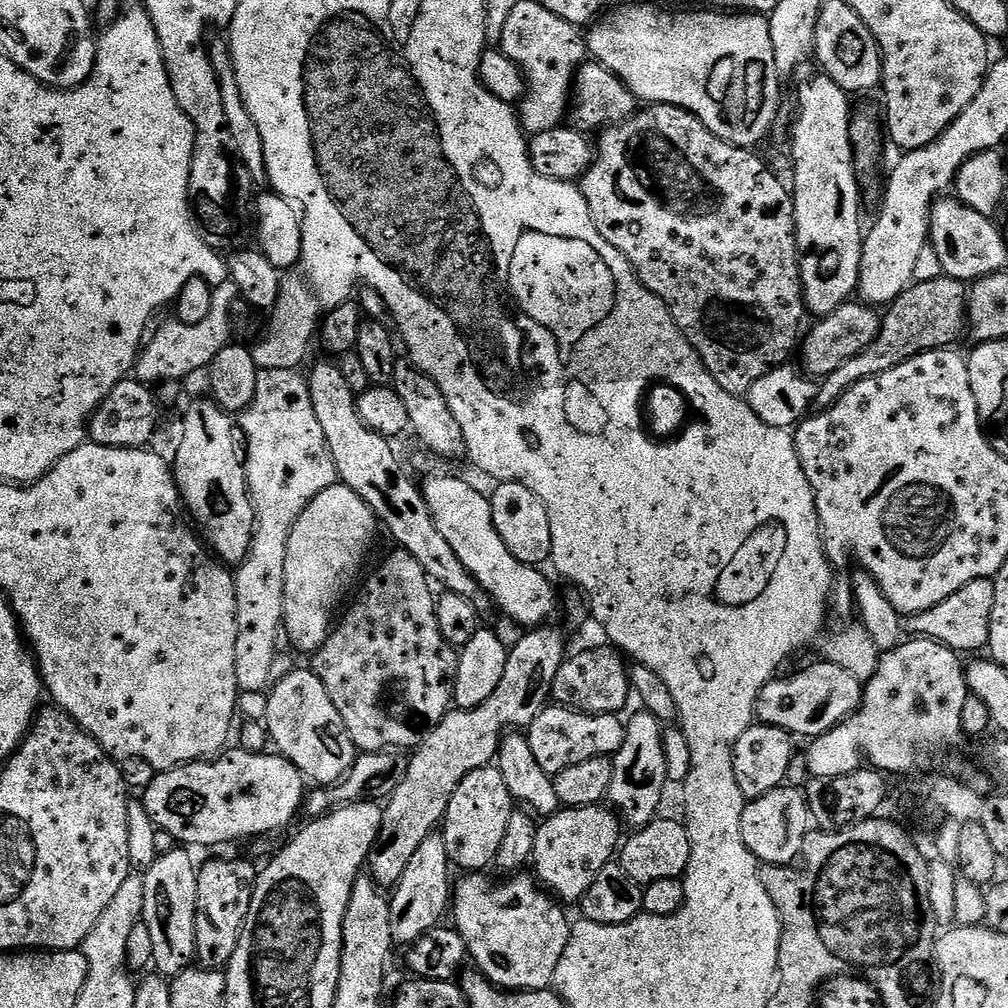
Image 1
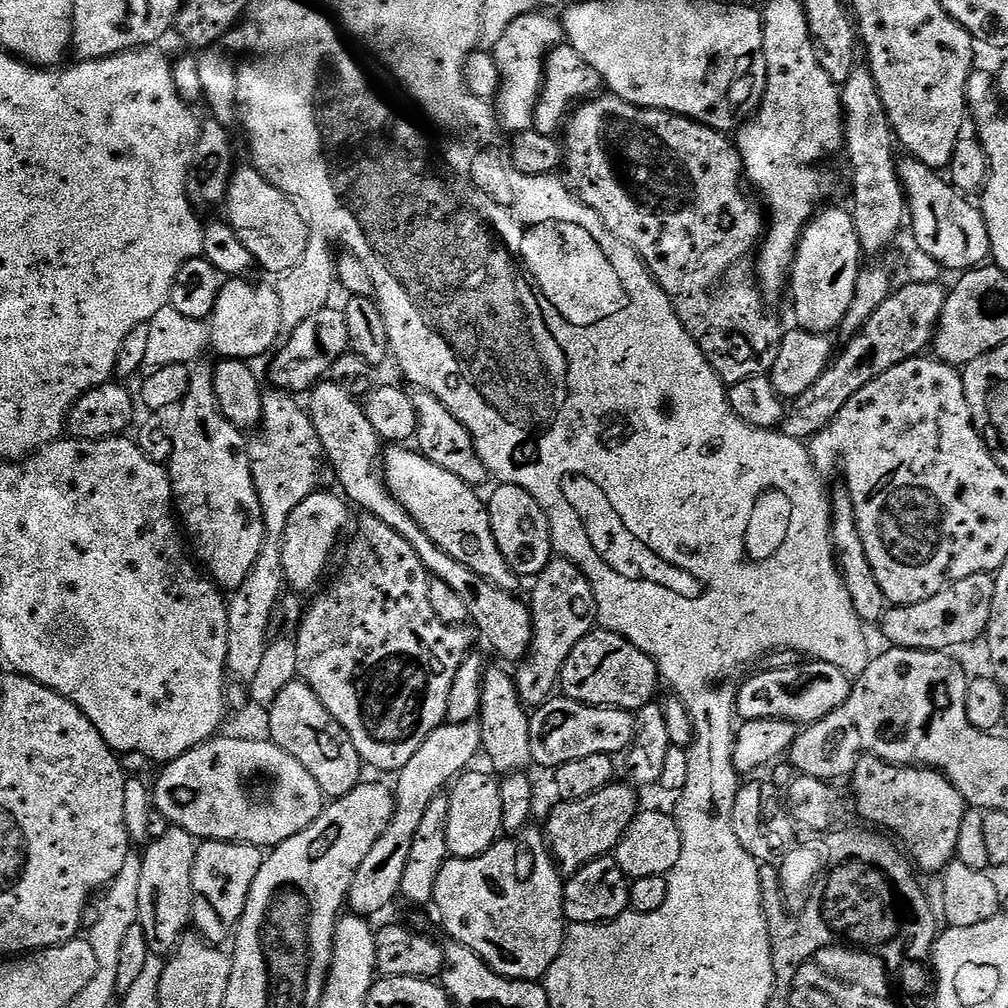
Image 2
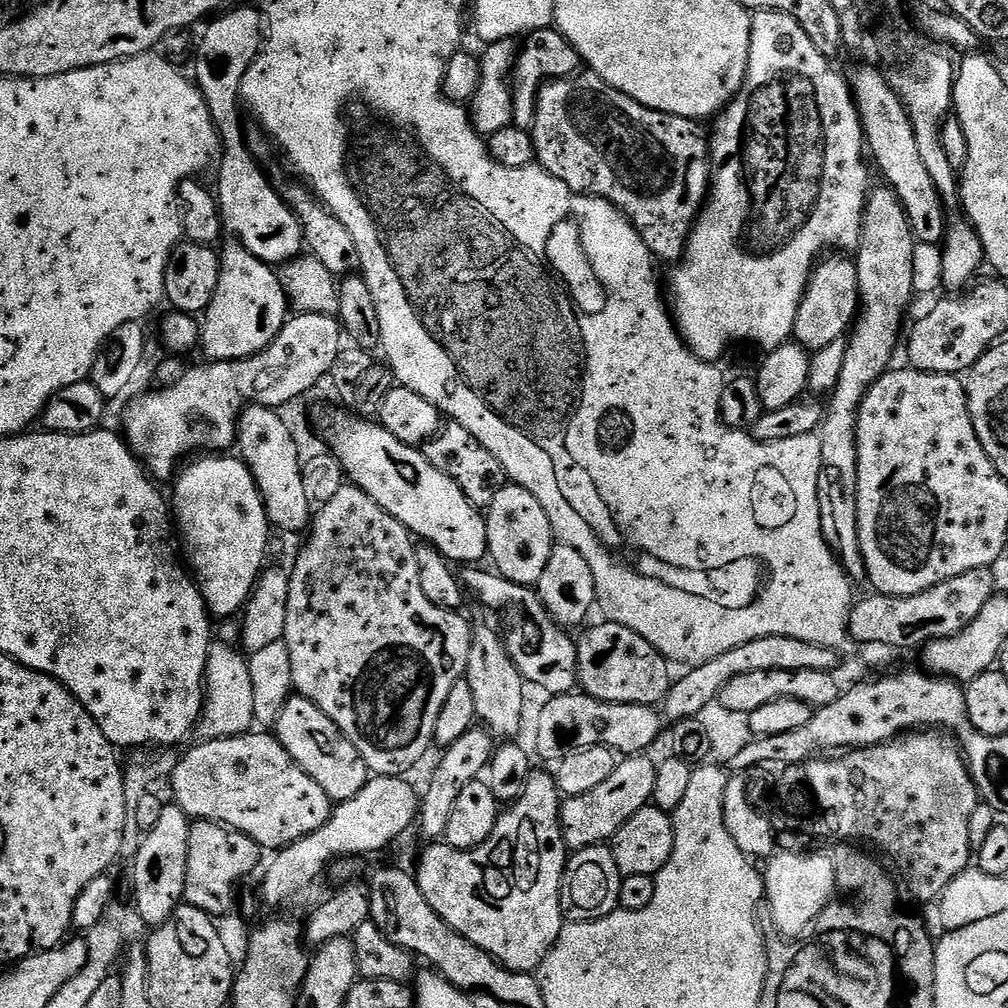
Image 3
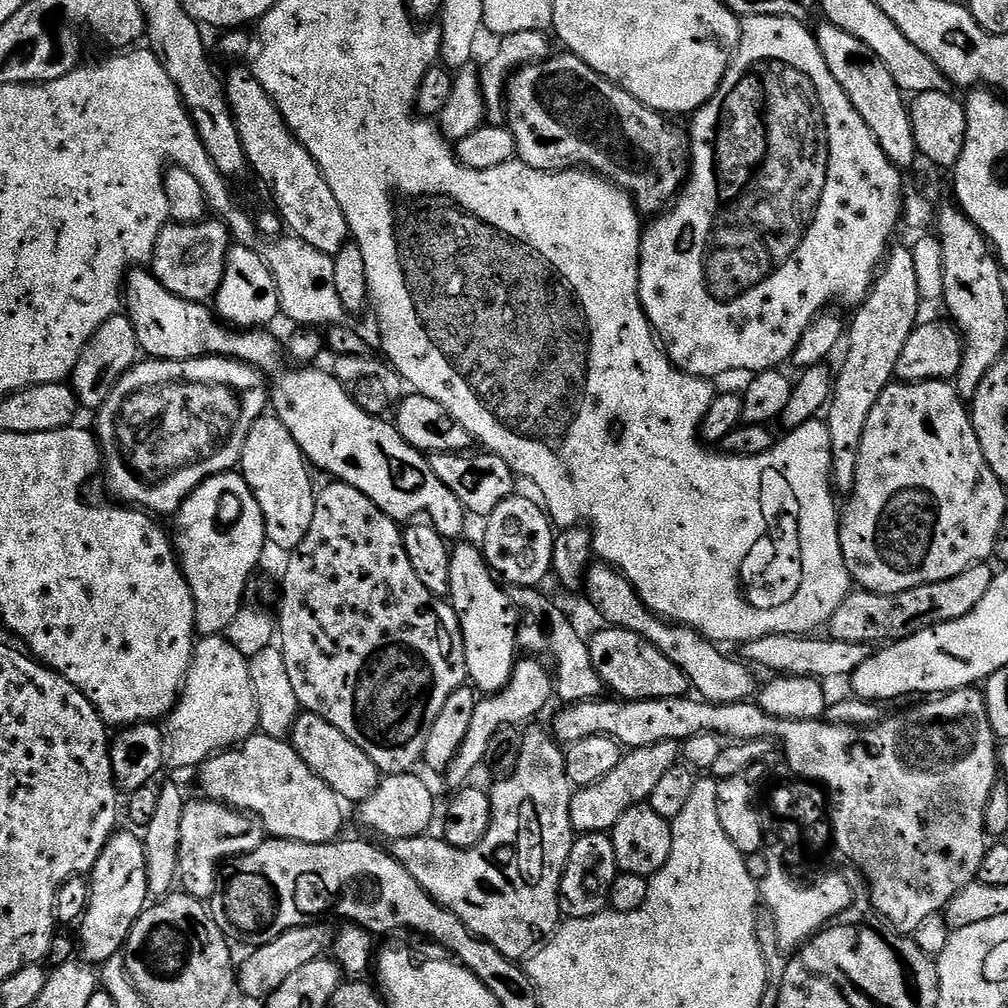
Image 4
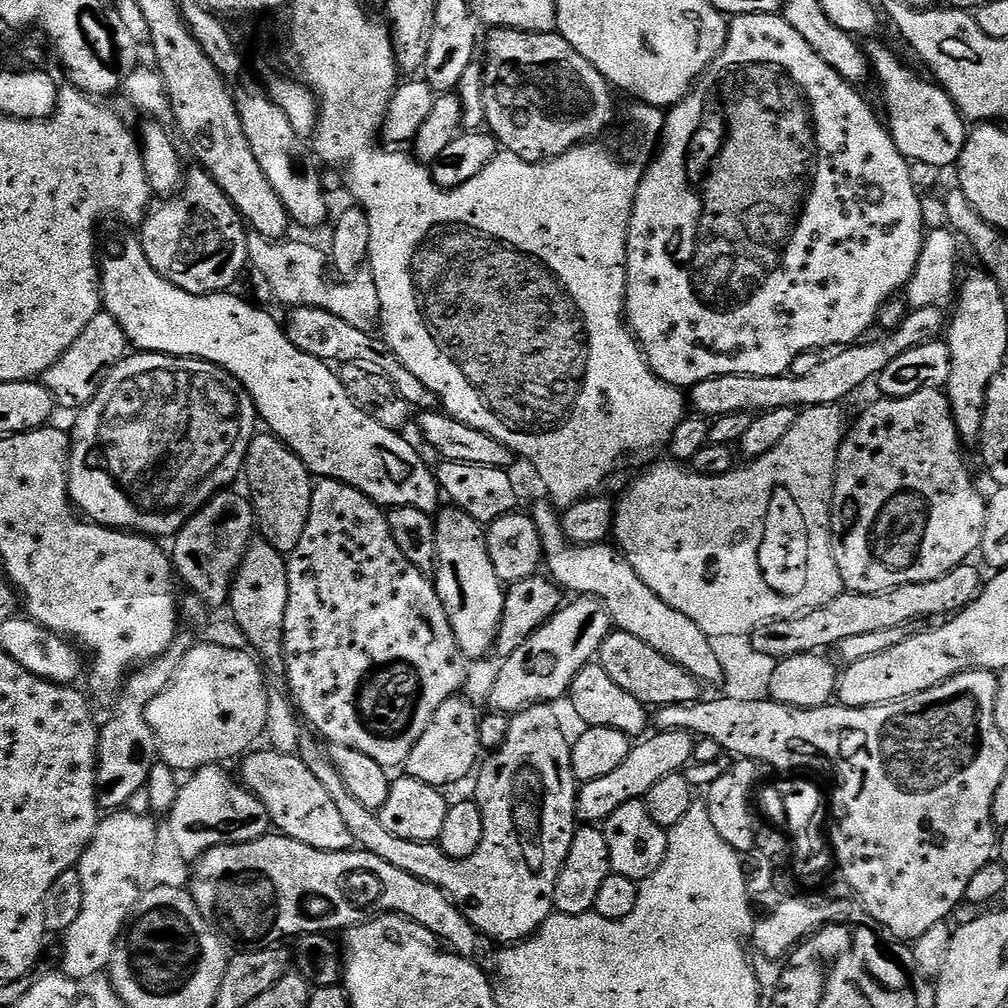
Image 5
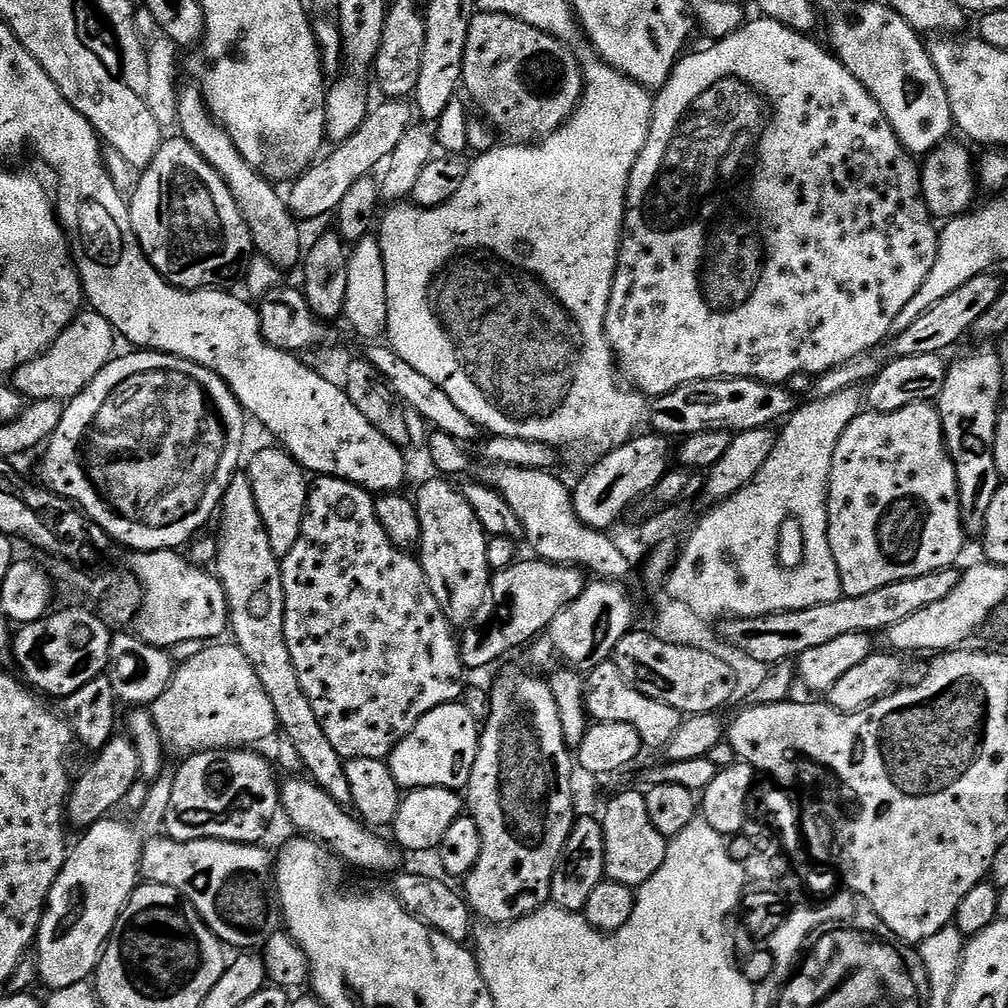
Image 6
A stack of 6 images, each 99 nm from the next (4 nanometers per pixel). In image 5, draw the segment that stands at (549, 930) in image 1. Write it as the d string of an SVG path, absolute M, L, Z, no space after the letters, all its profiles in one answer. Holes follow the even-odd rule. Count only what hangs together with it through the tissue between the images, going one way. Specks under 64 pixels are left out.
M541 702L515 713L509 719L509 732L505 740L488 756L488 761L483 761L484 769L482 764L479 769L480 777L479 772L475 777L477 780L474 793L476 805L482 810L482 842L478 850L474 850L474 854L470 854L470 858L465 860L424 860L425 845L390 834L390 830L382 826L379 815L373 809L362 806L362 802L358 802L358 798L354 798L354 794L346 790L346 782L342 780L338 766L334 766L329 749L315 735L312 737L304 734L300 738L298 755L310 774L314 774L314 778L318 778L322 786L326 786L326 794L334 798L334 806L338 806L338 811L342 813L342 819L346 822L353 841L363 851L382 858L382 862L390 862L390 866L398 866L398 870L406 870L406 874L414 874L438 886L475 926L477 933L484 935L485 932L490 939L501 940L501 945L511 946L534 935L548 917L553 915L552 899L558 874L566 862L570 842L578 827L578 781L572 769L572 745L570 736L564 733L564 728L560 725L559 714L552 708L555 707L551 703Z

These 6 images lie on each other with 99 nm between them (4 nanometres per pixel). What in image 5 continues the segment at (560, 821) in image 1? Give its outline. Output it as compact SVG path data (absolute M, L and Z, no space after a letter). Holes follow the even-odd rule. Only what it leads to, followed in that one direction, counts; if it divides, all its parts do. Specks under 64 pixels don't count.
M660 730L655 734L657 736L649 735L647 738L633 743L630 754L626 754L622 766L616 767L614 771L605 774L602 778L586 780L579 785L576 794L576 814L581 821L592 826L599 825L608 820L610 814L614 814L614 810L618 810L618 806L647 796L654 785L662 782L662 778L675 772L683 773L693 763L697 737L693 736L691 732Z

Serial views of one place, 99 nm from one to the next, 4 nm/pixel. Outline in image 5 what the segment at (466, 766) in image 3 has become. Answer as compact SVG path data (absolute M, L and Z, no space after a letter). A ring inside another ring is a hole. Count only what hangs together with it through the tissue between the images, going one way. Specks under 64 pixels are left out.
M582 596L573 599L573 604L565 603L560 611L556 612L546 623L526 638L514 654L503 657L500 673L496 676L496 681L492 684L492 689L488 692L488 700L493 709L500 713L515 714L524 708L530 708L534 704L541 702L557 702L569 695L574 678L587 664L593 663L600 655L600 647L608 633L613 631L614 625L608 608L600 600L595 600L593 596Z

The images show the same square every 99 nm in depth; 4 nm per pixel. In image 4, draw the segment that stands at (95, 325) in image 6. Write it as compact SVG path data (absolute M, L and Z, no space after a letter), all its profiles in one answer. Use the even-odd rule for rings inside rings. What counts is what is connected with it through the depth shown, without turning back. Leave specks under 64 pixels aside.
M117 314L102 322L102 326L98 326L98 330L82 350L70 377L70 387L76 393L81 409L101 408L106 398L110 398L110 390L114 390L117 382L132 369L140 355L138 334L134 334L132 319L128 315Z

